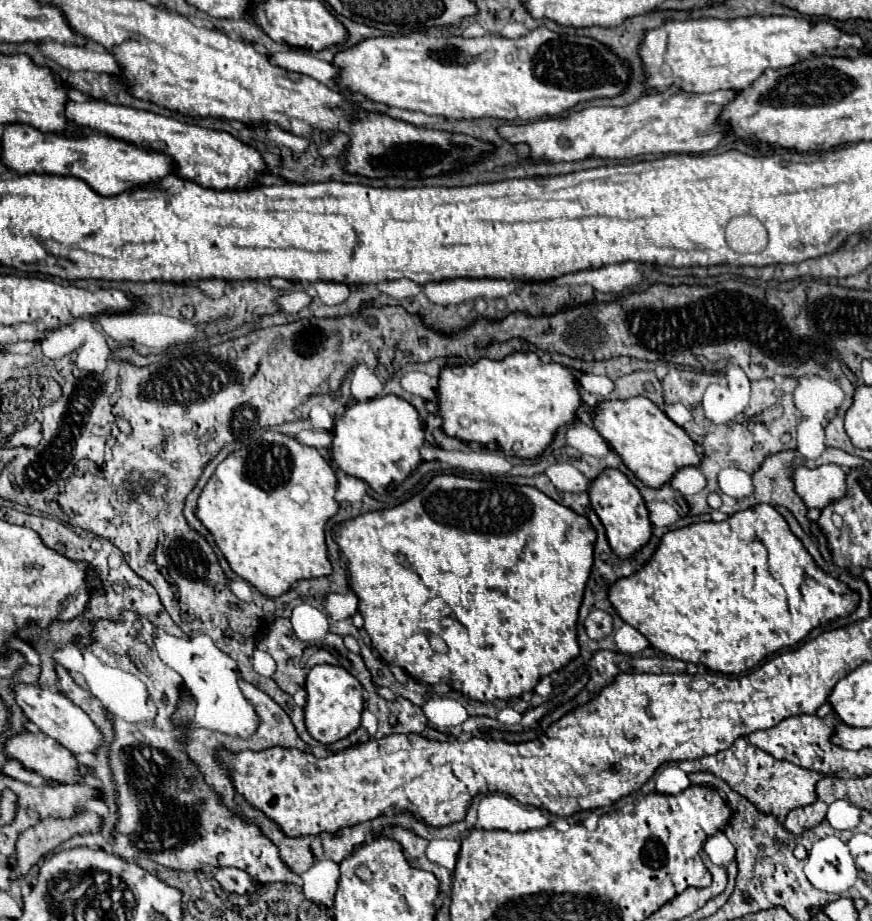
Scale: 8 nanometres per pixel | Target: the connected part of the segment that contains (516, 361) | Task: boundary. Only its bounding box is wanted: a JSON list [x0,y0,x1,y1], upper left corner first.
[435,352,581,458]

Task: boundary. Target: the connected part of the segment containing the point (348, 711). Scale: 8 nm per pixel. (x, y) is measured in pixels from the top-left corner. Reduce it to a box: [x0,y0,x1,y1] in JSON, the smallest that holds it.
[303,664,363,744]

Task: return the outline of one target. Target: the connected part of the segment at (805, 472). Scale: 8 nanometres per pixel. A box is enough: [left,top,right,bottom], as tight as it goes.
[793,464,847,508]

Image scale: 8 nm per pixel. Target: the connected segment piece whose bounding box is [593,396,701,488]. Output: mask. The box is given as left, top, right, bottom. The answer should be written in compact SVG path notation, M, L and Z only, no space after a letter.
M645 396L599 402L593 414L593 426L623 464L651 488L663 486L675 470L683 466L697 466L701 460L695 452L695 442L687 436L687 432L671 422L665 412Z

